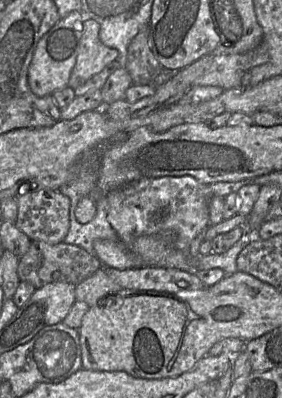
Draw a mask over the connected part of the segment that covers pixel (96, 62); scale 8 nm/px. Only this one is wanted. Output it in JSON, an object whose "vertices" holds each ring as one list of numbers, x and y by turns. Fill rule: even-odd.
{"vertices":[[89,18,83,22,79,53,69,78,68,87,77,88,118,59,119,52,105,46,100,41,99,31,100,25,97,21]]}

